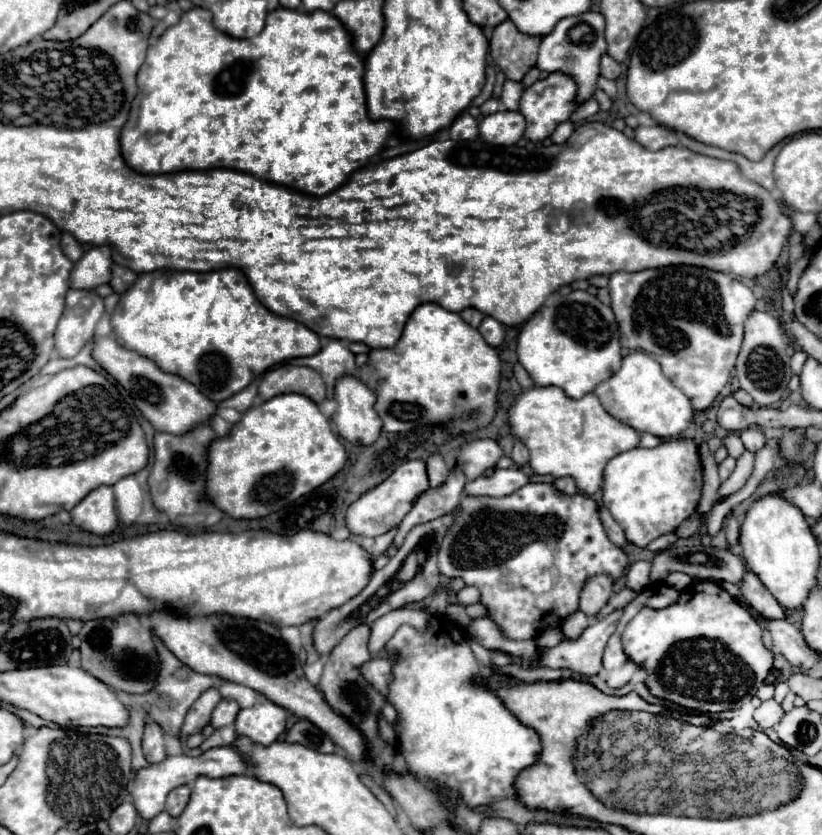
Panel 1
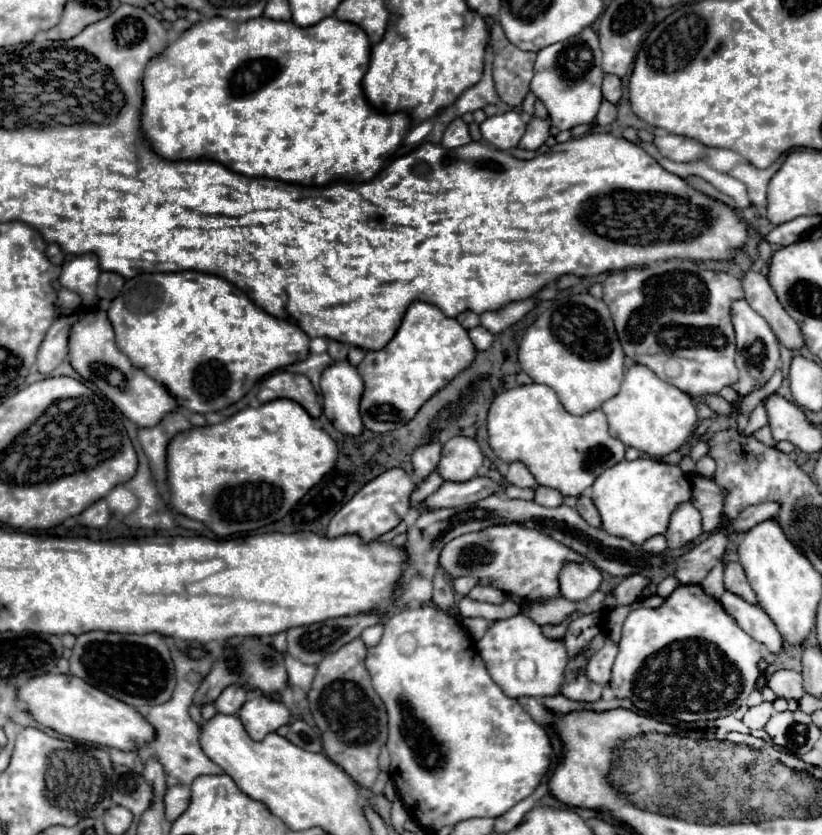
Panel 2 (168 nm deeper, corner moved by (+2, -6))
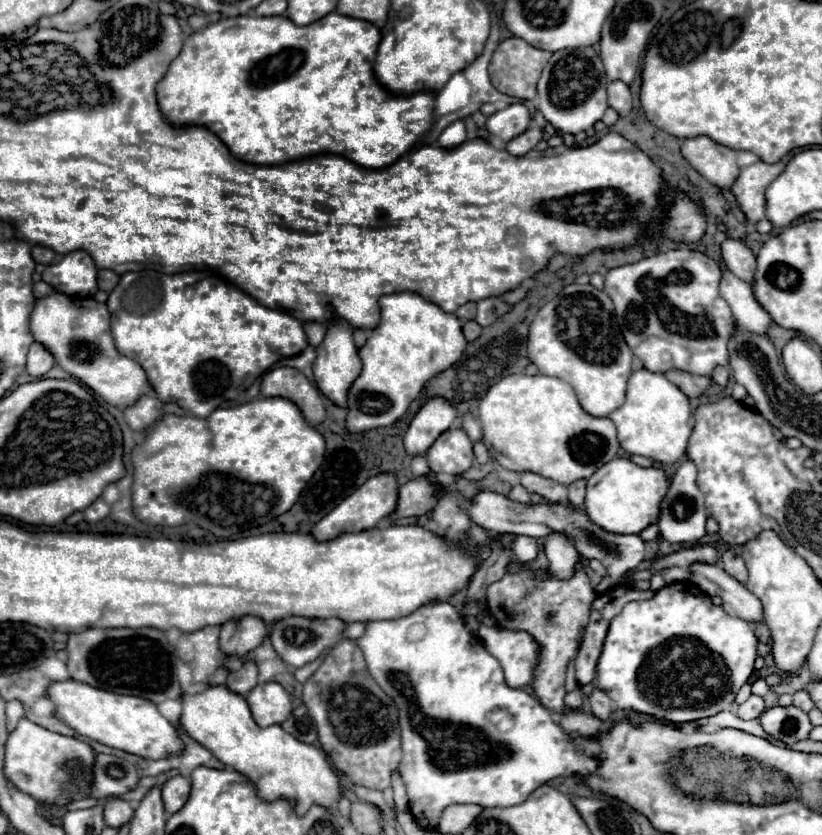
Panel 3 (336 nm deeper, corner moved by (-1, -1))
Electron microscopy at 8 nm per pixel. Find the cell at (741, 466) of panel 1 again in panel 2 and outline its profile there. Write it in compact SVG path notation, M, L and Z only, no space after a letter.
M693 478L693 498L691 502L703 516L703 532L715 532L721 524L723 506L725 506L725 488L721 488L711 478Z

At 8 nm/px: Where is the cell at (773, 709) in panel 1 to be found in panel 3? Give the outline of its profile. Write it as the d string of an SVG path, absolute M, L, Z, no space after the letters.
M750 695L740 707L738 707L738 717L740 719L756 719L764 711L764 699L758 695Z

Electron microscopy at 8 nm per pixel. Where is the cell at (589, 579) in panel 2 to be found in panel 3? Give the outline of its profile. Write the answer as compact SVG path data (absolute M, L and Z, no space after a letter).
M548 535L548 539L544 539L542 549L550 561L548 571L554 577L568 579L574 573L574 565L580 559L580 555L576 547L572 547L572 543L564 539L564 535Z

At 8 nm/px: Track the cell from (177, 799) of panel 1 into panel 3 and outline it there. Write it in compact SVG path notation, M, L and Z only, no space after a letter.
M172 777L162 785L162 801L164 801L164 811L168 815L176 813L178 809L184 807L186 799L190 795L190 779L188 777Z

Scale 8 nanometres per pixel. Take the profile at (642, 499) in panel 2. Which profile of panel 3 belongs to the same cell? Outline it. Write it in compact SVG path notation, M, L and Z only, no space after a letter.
M616 457L600 467L586 485L584 511L592 523L604 527L608 533L640 533L658 521L660 503L668 491L668 479L662 469L638 467L626 457Z

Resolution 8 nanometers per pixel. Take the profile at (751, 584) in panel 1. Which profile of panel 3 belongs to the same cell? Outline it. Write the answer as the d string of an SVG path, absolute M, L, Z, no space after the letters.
M728 549L728 551L722 555L720 563L722 563L722 569L724 569L728 575L732 575L734 579L738 579L740 583L744 583L744 581L748 579L748 571L746 571L744 559L742 559L740 555L736 555L734 551Z

